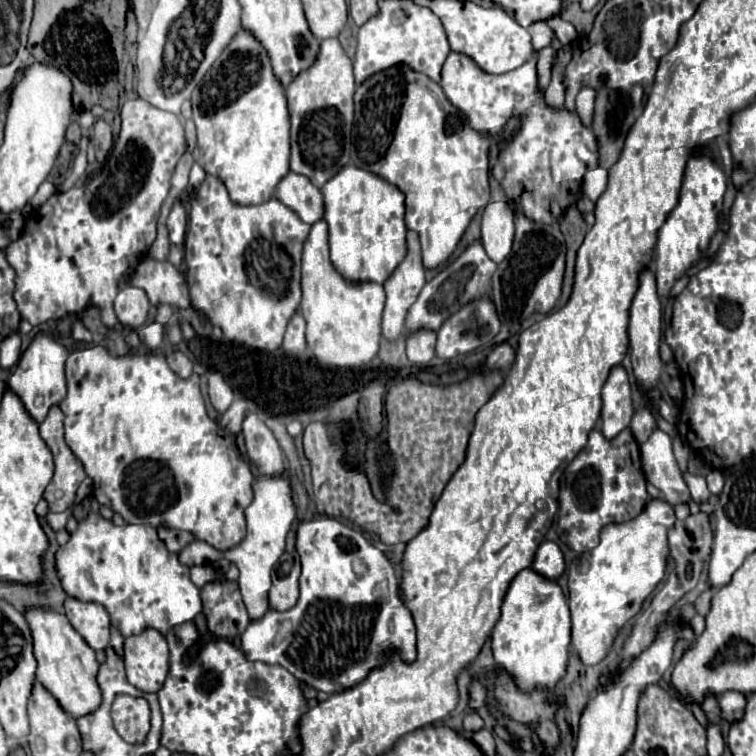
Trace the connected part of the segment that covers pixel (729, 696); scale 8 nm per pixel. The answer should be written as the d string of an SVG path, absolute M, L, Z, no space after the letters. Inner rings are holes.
M726 692L720 696L720 714L722 714L722 720L726 720L728 724L738 722L744 716L744 708L746 708L744 694Z

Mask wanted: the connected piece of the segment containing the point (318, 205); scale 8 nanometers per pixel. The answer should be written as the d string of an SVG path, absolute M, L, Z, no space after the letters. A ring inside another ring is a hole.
M290 172L282 178L282 182L276 186L274 194L284 206L288 206L292 212L298 214L300 220L306 224L314 224L324 218L324 200L322 192L306 180L306 176L298 176Z

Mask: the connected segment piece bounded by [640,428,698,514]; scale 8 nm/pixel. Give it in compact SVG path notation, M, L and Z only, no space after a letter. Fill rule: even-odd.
M656 428L650 438L640 446L642 454L642 468L646 474L646 480L656 486L668 504L688 502L690 512L698 512L698 504L692 502L692 496L688 492L688 486L682 478L682 472L678 470L678 464L672 454L672 438Z

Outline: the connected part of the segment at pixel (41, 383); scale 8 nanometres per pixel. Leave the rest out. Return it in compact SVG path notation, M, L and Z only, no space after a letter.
M38 334L34 342L28 346L28 350L22 354L16 370L8 380L8 388L22 400L26 412L38 424L46 418L48 410L54 404L60 404L66 396L66 376L64 376L66 356L68 356L68 350L62 344L58 344L52 336Z

